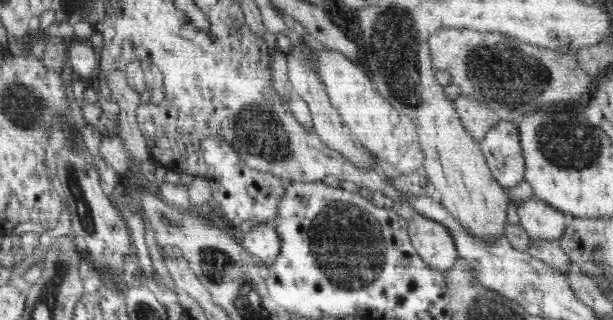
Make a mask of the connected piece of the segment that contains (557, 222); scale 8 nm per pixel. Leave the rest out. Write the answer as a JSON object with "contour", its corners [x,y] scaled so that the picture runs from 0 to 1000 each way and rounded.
{"contour":[[[871,613],[865,625],[855,625],[855,631],[845,631],[845,638],[835,638],[842,650],[842,663],[848,681],[850,709],[858,719],[861,738],[874,750],[899,750],[900,756],[910,753],[914,738],[920,738],[920,719],[923,719],[923,700],[928,678],[922,666],[915,666],[912,656],[900,650],[896,638],[891,638],[886,625]]]}

